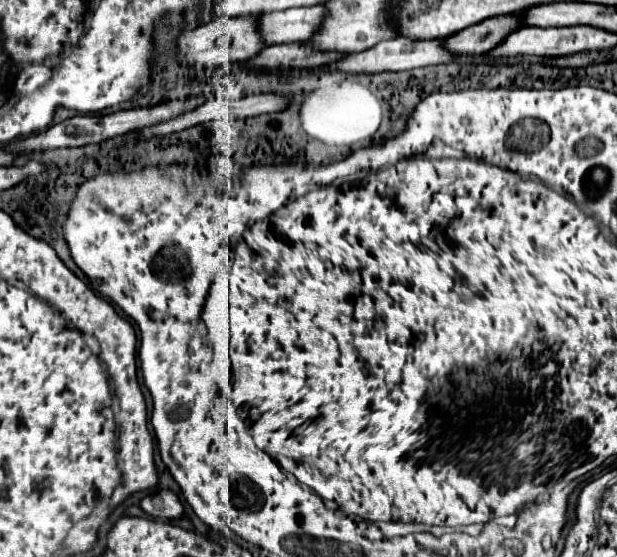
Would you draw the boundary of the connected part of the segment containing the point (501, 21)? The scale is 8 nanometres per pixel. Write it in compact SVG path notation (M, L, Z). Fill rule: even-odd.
M520 14L492 16L448 36L448 46L452 46L452 50L460 50L462 54L488 54L522 24Z

